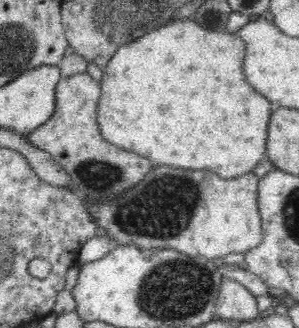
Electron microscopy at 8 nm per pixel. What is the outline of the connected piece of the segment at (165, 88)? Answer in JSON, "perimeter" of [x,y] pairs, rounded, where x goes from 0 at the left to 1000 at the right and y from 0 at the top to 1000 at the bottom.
{"perimeter":[[[645,55],[559,70],[559,79],[532,82],[532,91],[505,91],[498,104],[482,104],[478,116],[452,119],[452,128],[418,128],[411,140],[398,143],[398,152],[375,165],[375,174],[355,189],[358,201],[341,210],[334,287],[321,317],[321,378],[328,378],[334,415],[391,451],[438,457],[465,476],[498,482],[505,494],[552,500],[552,506],[585,506],[585,512],[612,512],[612,518],[706,518],[749,546],[839,527],[853,506],[890,482],[890,451],[883,451],[890,390],[910,335],[900,323],[913,323],[913,317],[900,317],[886,296],[866,299],[870,287],[846,268],[833,268],[833,256],[813,232],[813,174],[816,134],[796,110],[776,110],[753,95],[729,98],[706,85],[682,85]]]}

